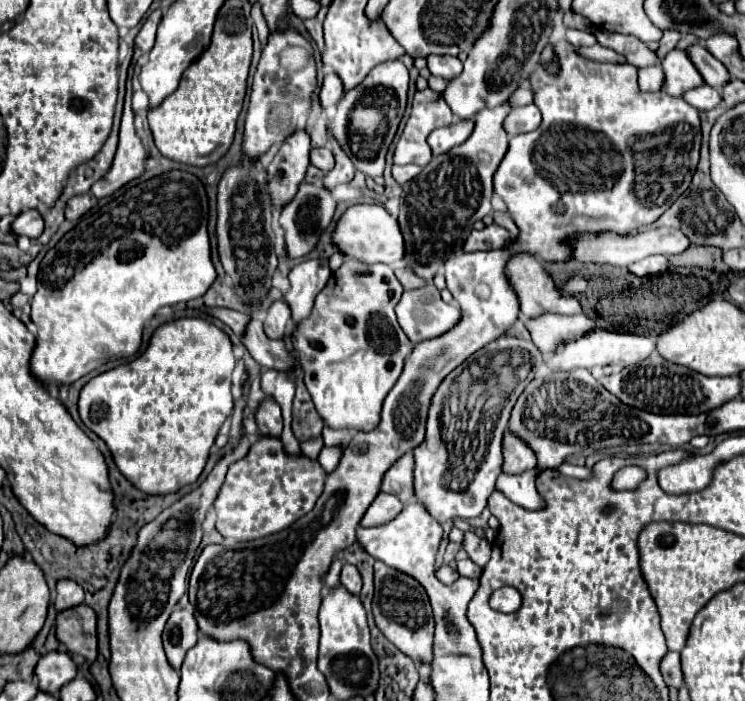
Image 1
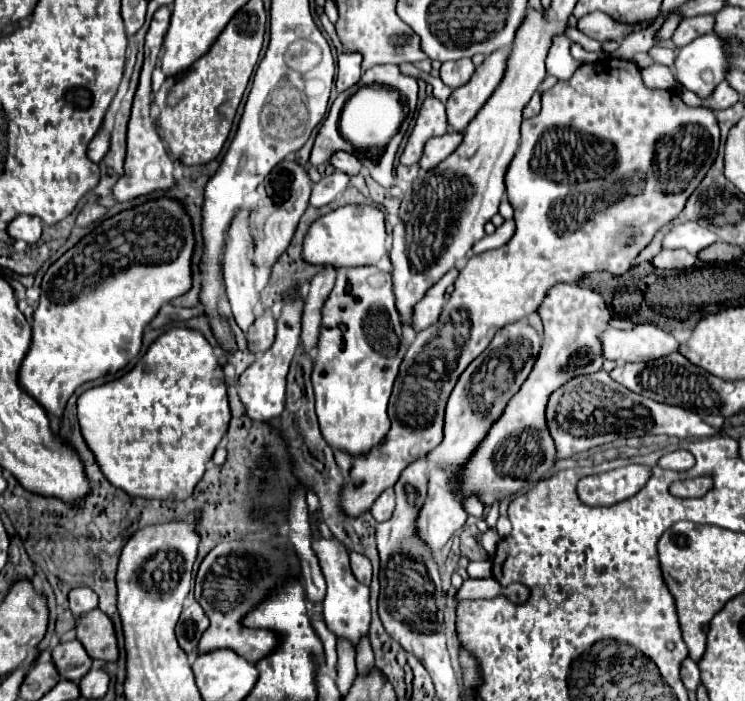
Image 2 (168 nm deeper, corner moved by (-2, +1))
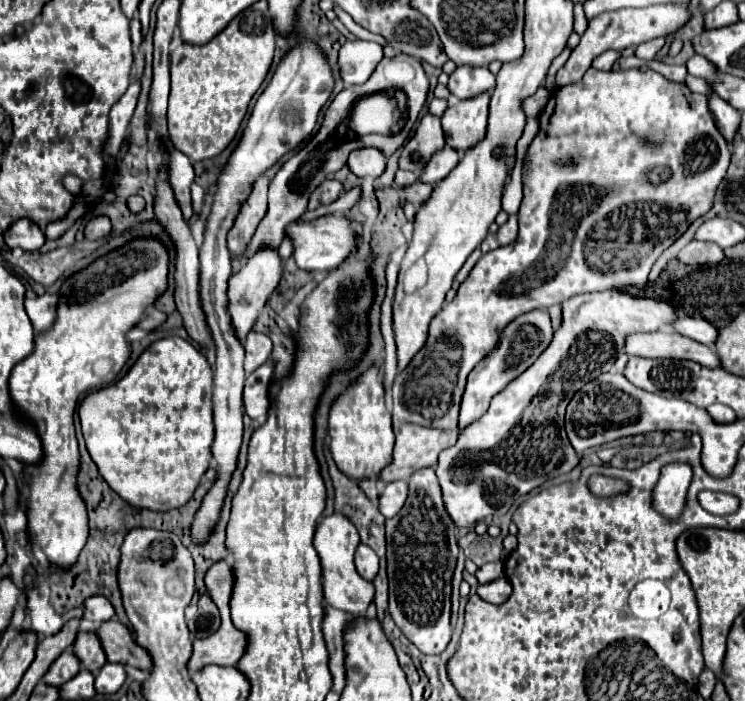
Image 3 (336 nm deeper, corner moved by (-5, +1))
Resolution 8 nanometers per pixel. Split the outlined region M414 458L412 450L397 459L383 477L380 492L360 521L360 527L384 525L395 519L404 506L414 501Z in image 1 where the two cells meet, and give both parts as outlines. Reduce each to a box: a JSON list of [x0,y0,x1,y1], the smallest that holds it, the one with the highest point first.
[[380,450,414,505],[360,492,404,528]]

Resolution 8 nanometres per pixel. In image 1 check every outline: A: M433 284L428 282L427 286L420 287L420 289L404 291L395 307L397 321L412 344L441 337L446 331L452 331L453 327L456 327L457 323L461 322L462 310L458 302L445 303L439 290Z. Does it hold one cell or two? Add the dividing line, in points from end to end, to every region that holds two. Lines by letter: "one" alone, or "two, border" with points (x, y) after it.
A: one

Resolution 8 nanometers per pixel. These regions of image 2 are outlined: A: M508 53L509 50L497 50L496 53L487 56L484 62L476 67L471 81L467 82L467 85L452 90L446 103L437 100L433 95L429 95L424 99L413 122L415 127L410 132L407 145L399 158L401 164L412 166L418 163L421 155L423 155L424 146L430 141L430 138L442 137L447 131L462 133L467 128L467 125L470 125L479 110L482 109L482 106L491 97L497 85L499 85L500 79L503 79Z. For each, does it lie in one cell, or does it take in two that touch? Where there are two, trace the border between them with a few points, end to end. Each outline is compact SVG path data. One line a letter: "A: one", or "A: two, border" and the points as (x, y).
A: two, border (445, 103), (446, 124), (450, 130)

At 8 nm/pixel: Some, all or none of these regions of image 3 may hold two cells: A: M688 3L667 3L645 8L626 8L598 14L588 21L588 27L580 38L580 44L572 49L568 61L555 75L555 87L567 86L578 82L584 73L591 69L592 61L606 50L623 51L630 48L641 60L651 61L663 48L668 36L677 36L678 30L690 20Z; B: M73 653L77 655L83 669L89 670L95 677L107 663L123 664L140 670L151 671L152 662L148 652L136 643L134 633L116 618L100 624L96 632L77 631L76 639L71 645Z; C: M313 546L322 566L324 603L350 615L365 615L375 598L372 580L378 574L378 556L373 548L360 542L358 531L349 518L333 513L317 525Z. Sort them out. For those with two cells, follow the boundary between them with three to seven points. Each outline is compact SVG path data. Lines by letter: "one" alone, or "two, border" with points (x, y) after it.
A: two, border (665, 37), (659, 36), (648, 39), (639, 43), (632, 50)
B: two, border (96, 632), (101, 647), (107, 662)
C: two, border (360, 542), (354, 552), (353, 562), (355, 570), (366, 580), (371, 581)

